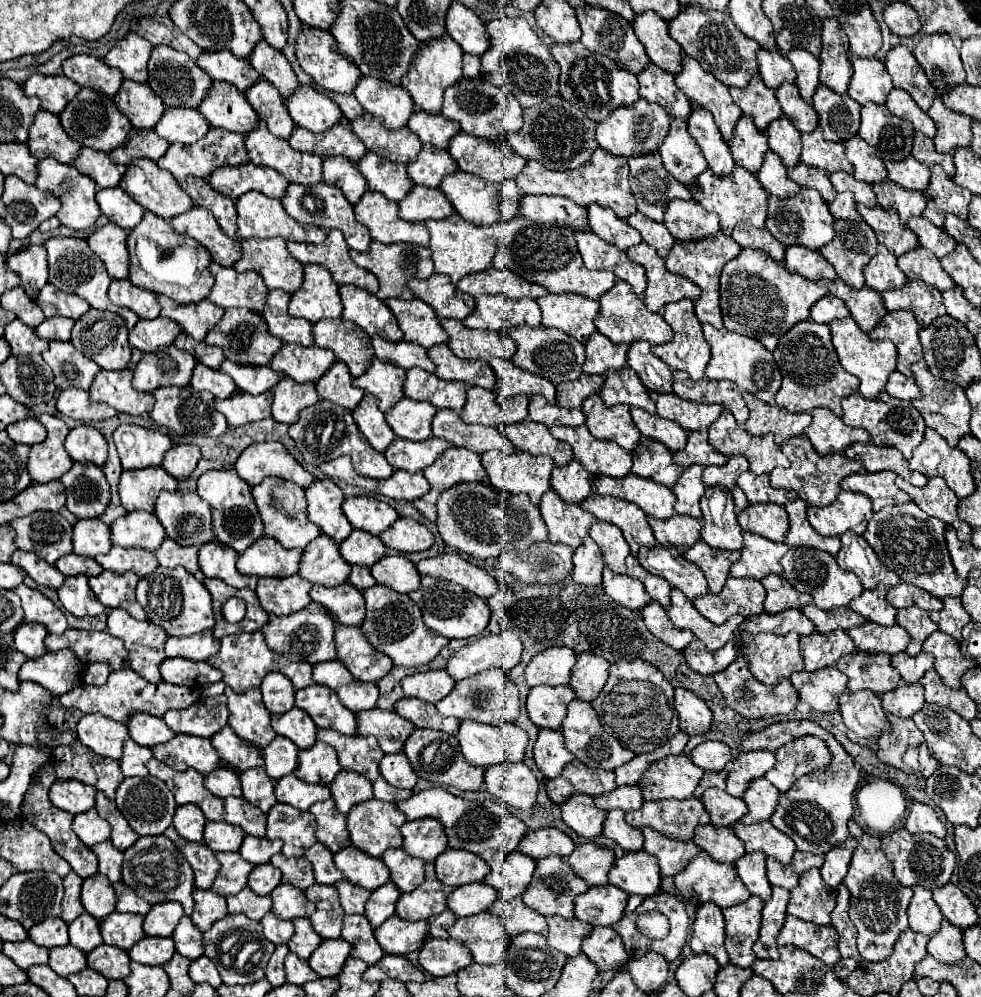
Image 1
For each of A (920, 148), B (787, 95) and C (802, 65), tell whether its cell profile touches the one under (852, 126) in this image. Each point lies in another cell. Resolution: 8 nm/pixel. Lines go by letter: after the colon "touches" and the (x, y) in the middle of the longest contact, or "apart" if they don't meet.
A: apart
B: touches (817, 114)
C: touches (813, 93)

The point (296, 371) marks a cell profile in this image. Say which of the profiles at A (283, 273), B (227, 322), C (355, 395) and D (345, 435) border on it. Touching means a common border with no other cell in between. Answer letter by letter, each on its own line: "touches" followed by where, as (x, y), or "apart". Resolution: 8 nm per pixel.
A: apart
B: touches (275, 354)
C: touches (327, 371)
D: apart

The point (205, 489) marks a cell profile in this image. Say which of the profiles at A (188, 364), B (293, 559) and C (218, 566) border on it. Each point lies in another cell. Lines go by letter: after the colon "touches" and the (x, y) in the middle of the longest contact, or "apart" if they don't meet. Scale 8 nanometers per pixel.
A: apart
B: touches (251, 544)
C: touches (227, 546)

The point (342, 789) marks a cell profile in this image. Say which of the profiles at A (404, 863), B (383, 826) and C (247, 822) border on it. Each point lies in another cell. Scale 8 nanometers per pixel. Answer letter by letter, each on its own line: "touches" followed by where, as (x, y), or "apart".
A: apart
B: touches (359, 803)
C: apart

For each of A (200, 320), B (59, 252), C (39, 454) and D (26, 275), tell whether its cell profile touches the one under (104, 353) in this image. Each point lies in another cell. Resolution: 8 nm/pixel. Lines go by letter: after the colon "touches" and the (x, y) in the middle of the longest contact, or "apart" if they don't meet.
A: apart
B: touches (113, 312)
C: apart
D: apart

